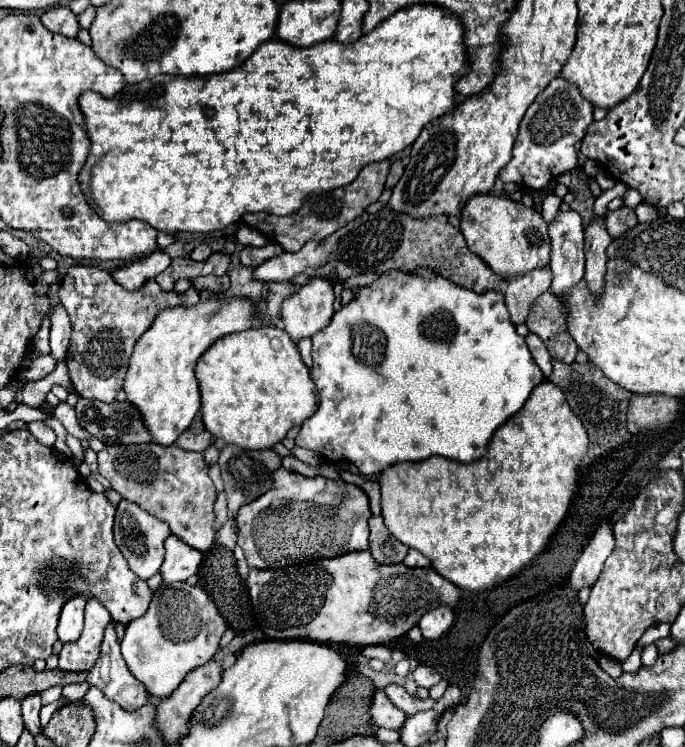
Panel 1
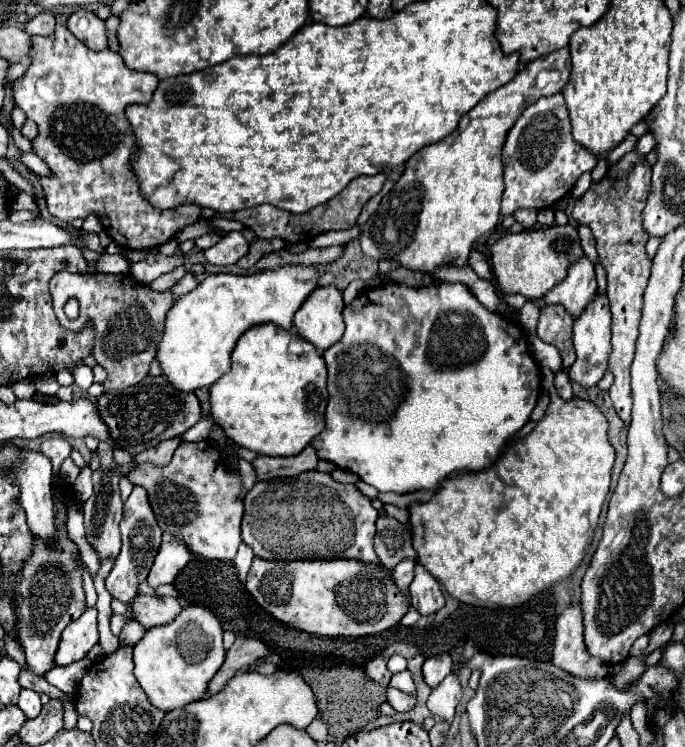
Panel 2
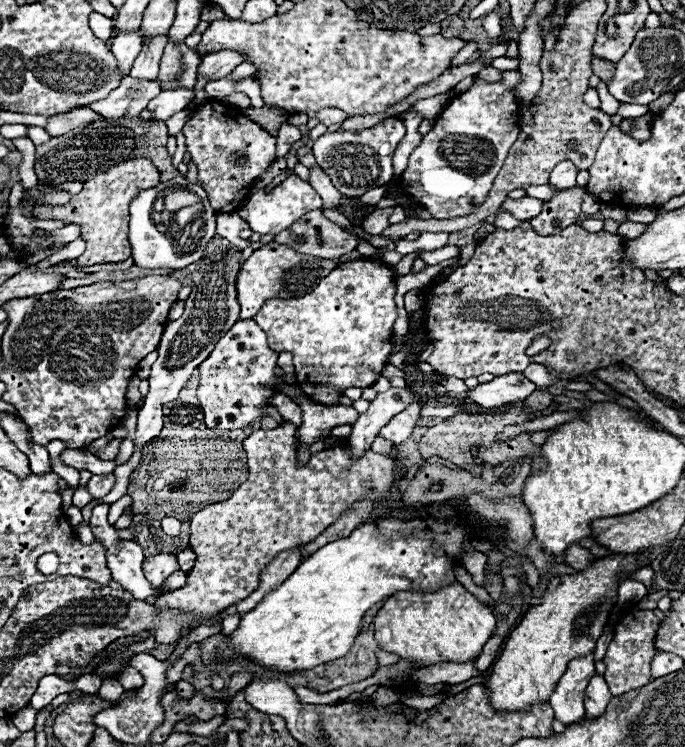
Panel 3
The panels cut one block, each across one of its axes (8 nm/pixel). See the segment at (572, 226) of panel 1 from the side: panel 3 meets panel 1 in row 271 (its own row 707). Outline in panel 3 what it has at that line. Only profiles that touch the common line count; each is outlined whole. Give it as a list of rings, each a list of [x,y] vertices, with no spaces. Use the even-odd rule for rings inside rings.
[[[584,656],[568,664],[568,670],[560,678],[556,690],[550,696],[550,706],[556,720],[570,726],[584,718],[584,696],[590,678],[594,676],[594,658]]]

